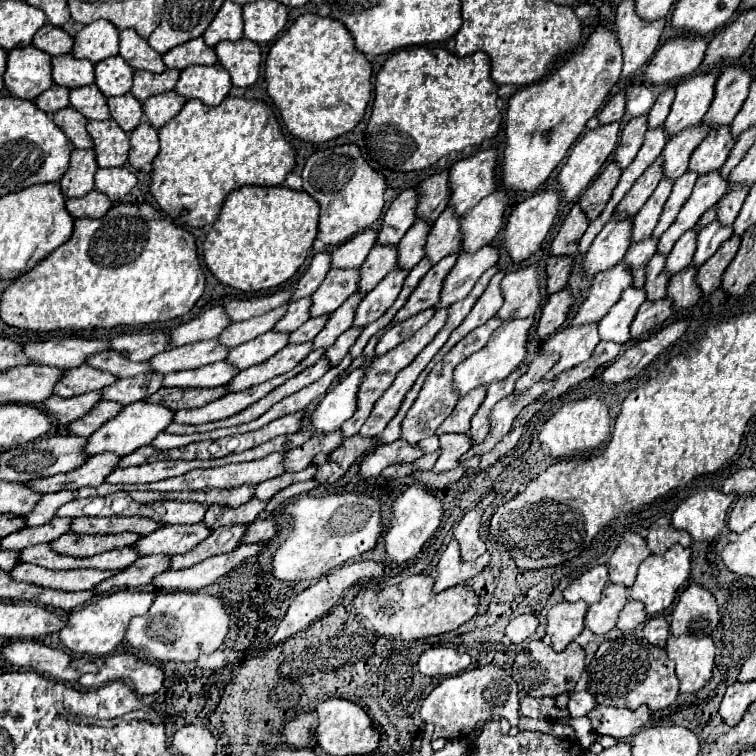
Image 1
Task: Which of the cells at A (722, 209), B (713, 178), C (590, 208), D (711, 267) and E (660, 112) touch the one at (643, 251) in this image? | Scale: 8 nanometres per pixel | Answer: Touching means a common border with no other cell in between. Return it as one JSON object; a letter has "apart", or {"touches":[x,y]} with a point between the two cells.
{"A":"apart","B":{"touches":[658,244]},"C":"apart","D":"apart","E":"apart"}

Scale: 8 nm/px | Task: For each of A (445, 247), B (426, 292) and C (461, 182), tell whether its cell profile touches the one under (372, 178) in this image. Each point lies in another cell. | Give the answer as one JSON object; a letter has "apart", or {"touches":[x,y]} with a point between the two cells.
{"A":"apart","B":"apart","C":"apart"}

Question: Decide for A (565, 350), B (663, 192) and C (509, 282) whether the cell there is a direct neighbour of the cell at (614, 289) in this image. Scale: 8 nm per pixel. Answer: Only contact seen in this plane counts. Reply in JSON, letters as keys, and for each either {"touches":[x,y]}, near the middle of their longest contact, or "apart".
{"A":{"touches":[584,323]},"B":"apart","C":"apart"}

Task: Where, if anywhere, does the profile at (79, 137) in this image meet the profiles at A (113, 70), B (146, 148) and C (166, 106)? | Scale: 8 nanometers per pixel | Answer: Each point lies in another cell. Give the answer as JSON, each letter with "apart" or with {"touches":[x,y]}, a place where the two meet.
{"A":"apart","B":"apart","C":"apart"}

